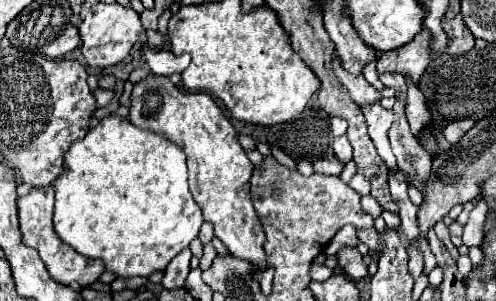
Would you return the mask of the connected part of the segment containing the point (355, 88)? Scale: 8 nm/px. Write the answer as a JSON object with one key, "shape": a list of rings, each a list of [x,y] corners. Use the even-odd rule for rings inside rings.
{"shape":[[[336,52],[332,54],[332,68],[334,68],[334,74],[336,78],[348,88],[352,100],[362,106],[362,104],[372,104],[372,102],[378,102],[380,100],[380,92],[366,82],[366,78],[360,74],[360,76],[354,76],[350,74],[348,70],[340,68],[340,58],[336,56]]]}

